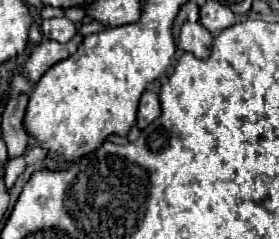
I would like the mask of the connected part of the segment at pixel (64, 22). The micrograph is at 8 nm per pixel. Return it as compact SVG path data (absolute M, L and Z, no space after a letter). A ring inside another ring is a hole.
M50 18L50 20L42 22L42 34L44 34L44 38L66 44L76 34L76 26L68 18Z

